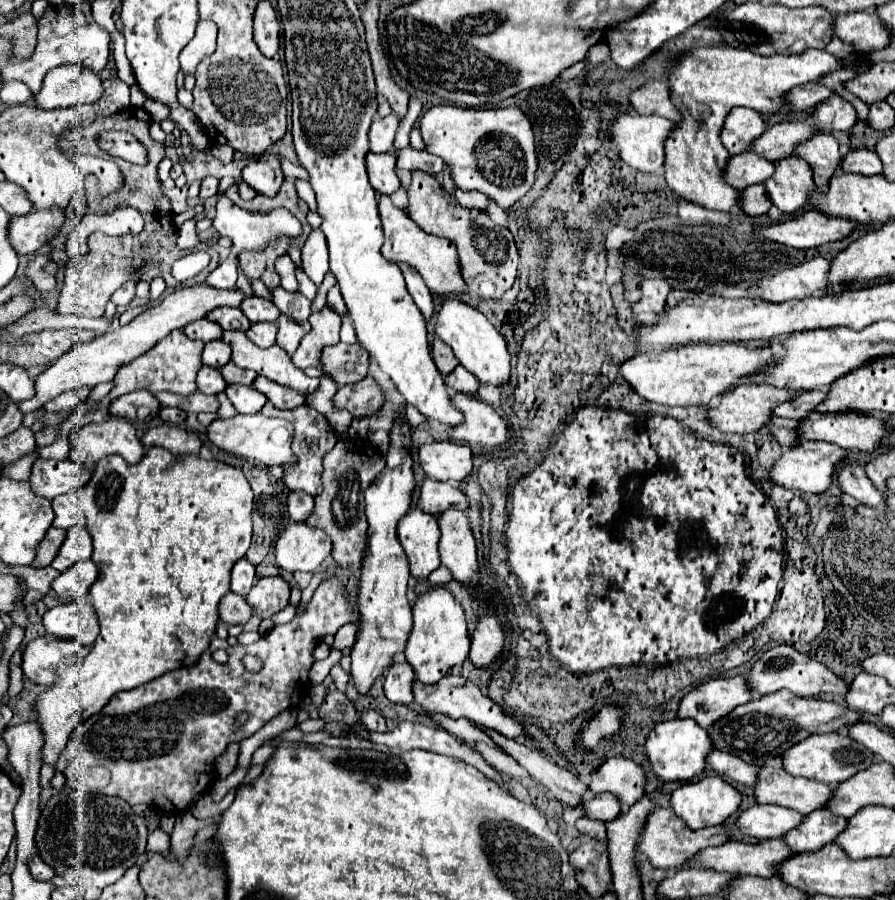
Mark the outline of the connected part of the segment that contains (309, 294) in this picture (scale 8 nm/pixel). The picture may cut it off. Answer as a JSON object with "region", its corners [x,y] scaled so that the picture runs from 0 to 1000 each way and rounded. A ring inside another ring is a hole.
{"region":[[[333,297],[333,299],[331,299],[331,310],[333,310],[333,323],[335,323],[340,330],[349,334],[349,332],[353,330],[355,319],[346,312],[346,308],[340,303],[340,299],[337,299],[337,297]]]}

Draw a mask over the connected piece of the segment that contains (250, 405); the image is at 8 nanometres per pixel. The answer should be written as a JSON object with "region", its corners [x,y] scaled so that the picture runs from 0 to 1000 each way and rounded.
{"region":[[[255,428],[253,439],[266,459],[288,459],[297,448],[297,441],[282,428]]]}

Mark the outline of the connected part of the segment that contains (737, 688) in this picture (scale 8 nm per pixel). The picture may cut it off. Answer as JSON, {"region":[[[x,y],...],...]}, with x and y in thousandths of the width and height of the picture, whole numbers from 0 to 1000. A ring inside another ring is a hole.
{"region":[[[831,750],[802,752],[766,770],[758,783],[755,797],[771,797],[784,808],[793,808],[800,799],[813,794],[820,786],[836,781],[838,777],[842,777],[842,772],[838,770]]]}

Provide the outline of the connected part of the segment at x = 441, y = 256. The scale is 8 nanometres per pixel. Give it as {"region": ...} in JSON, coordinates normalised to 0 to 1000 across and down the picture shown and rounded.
{"region":[[[425,217],[422,221],[422,234],[427,241],[427,252],[429,252],[429,272],[427,272],[427,283],[442,292],[451,290],[458,297],[463,297],[472,308],[478,321],[487,328],[514,328],[518,326],[518,312],[514,308],[512,290],[509,290],[509,272],[505,272],[503,266],[496,263],[485,263],[483,259],[476,259],[469,250],[465,250],[451,232],[442,230],[434,217]]]}

